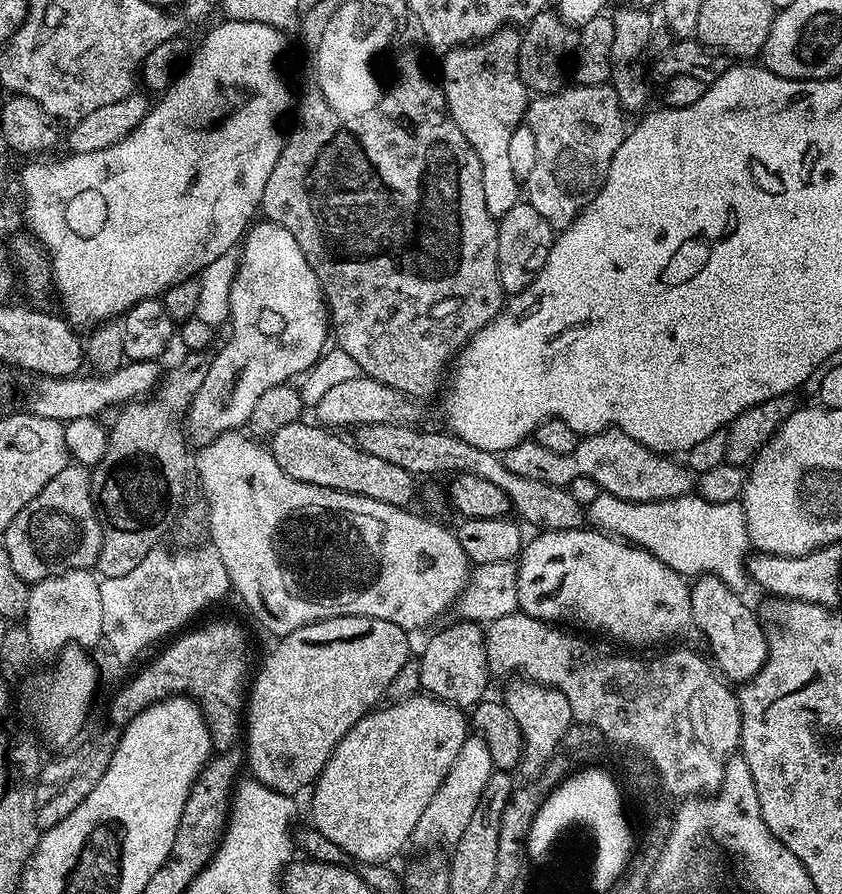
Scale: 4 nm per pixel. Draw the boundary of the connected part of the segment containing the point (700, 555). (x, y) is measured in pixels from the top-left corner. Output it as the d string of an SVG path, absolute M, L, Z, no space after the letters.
M601 493L594 502L587 505L586 518L595 529L654 553L664 565L670 566L671 569L686 578L705 575L707 565L713 561L712 538L715 536L715 532L708 530L708 524L710 524L708 518L702 518L702 498L698 494L668 500L648 500L646 503L630 503L616 495Z

